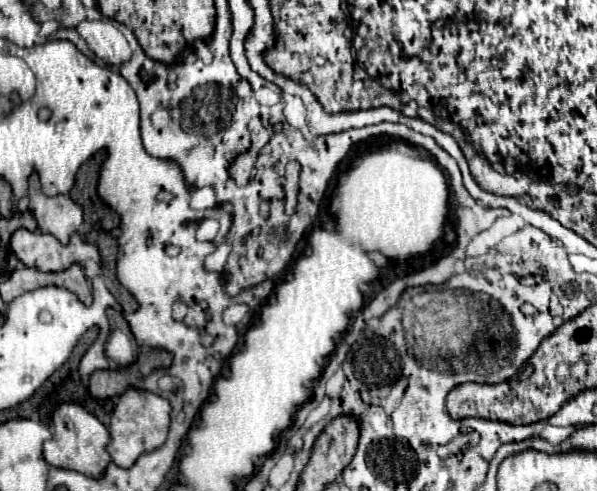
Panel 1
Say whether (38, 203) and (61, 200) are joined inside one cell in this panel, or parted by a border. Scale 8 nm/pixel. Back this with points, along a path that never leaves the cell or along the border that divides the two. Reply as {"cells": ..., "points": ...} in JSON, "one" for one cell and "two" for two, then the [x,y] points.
{"cells":"one","points":[[49,207]]}

